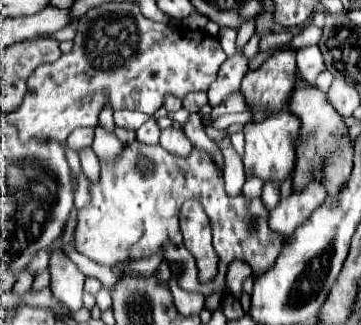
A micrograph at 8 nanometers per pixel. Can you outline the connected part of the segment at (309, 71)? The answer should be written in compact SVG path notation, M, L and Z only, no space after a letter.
M317 45L301 47L297 51L297 67L299 67L301 81L305 81L307 85L315 85L317 75L325 71L325 63L323 63L319 47Z

